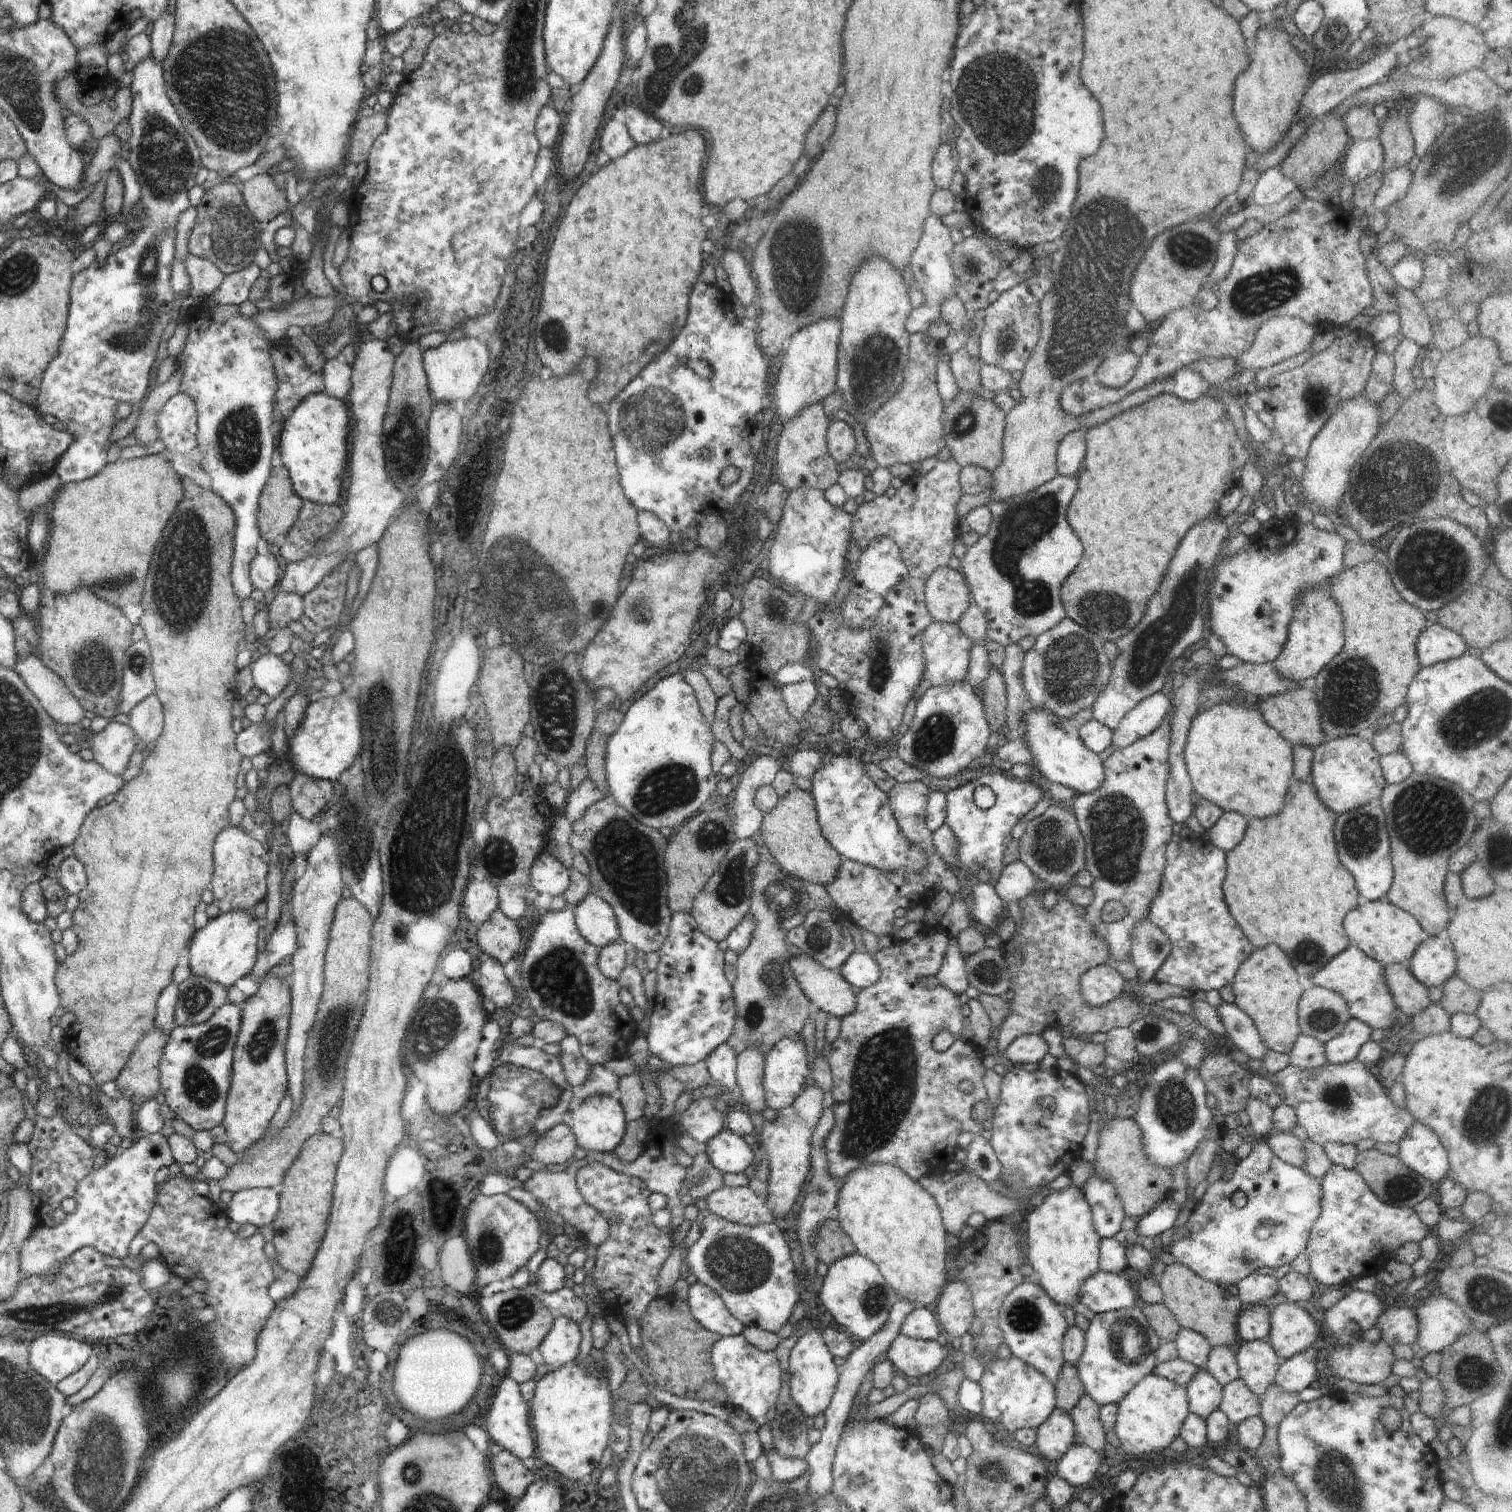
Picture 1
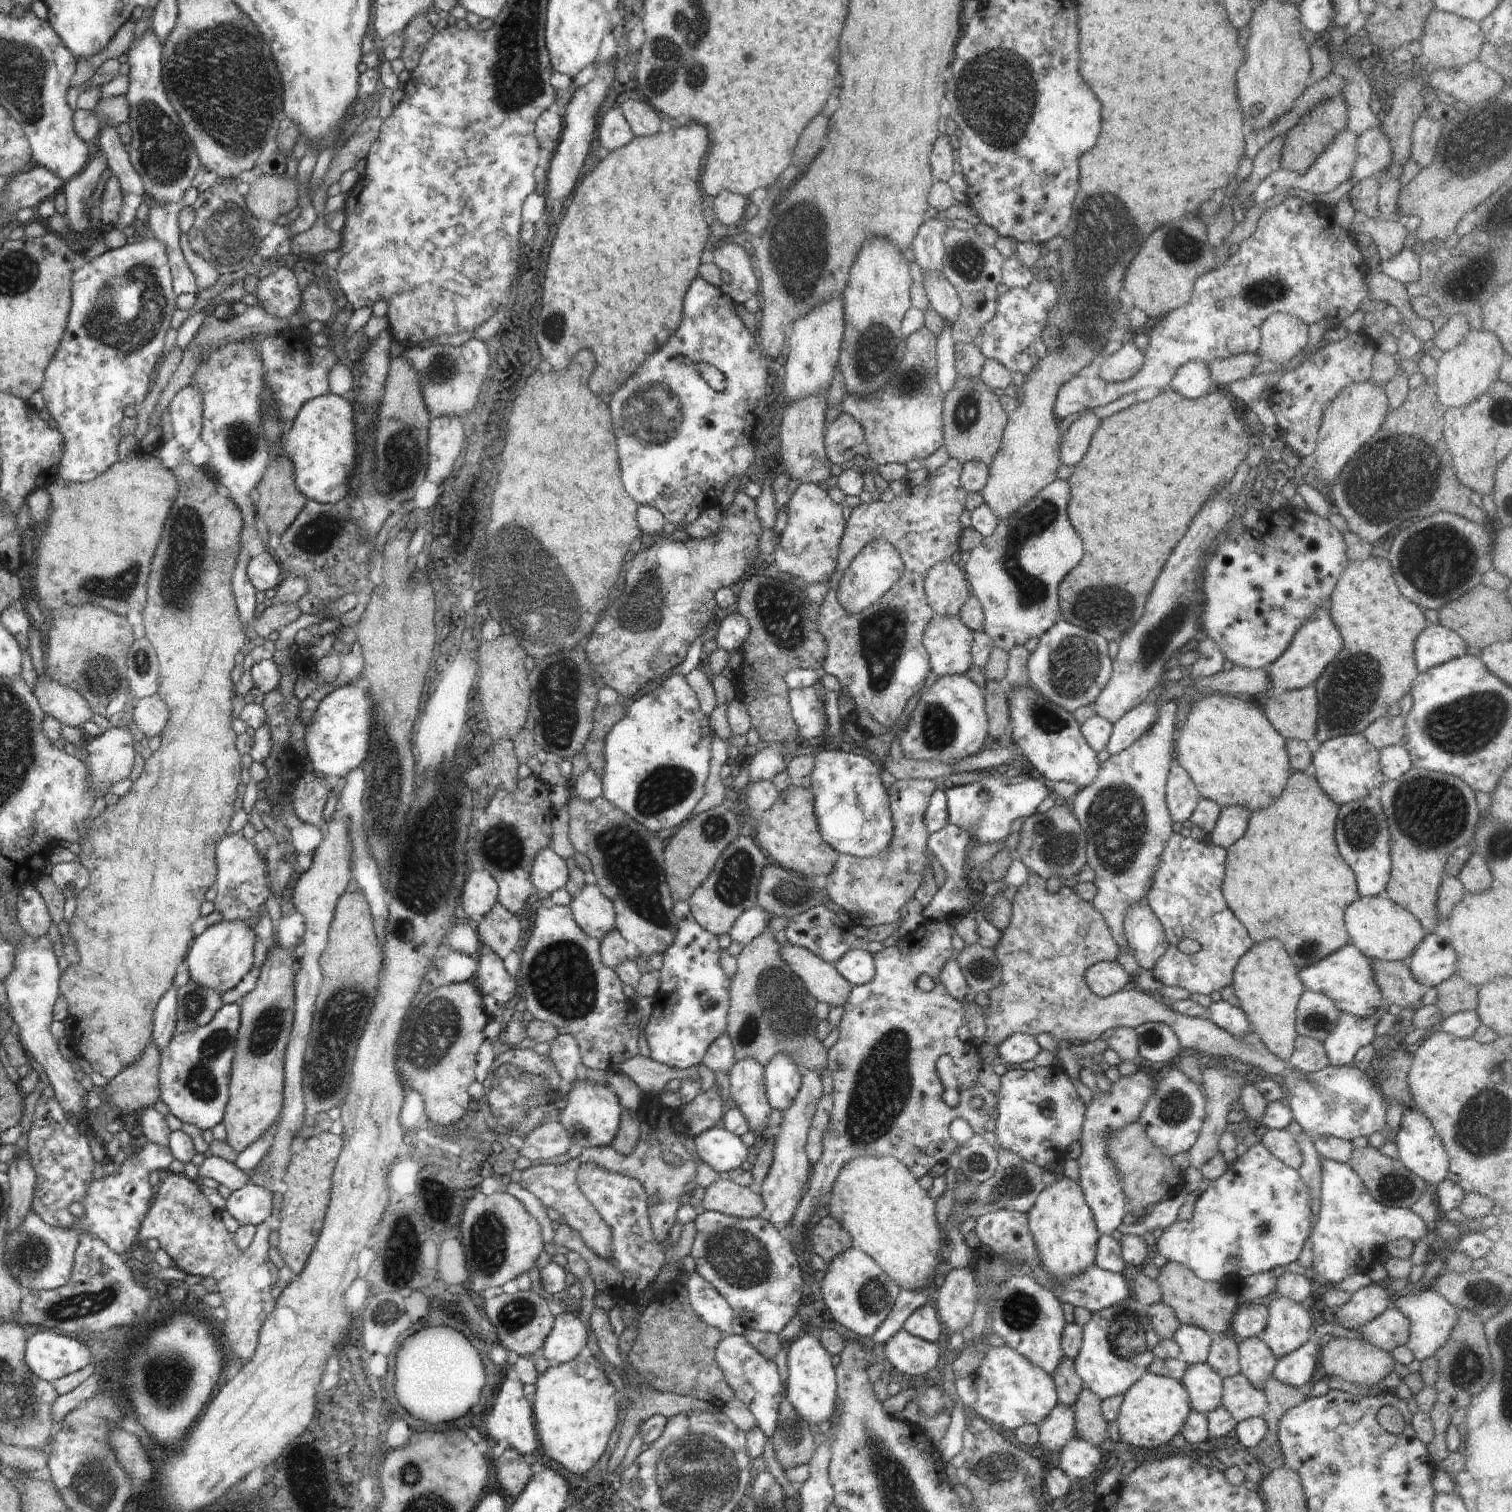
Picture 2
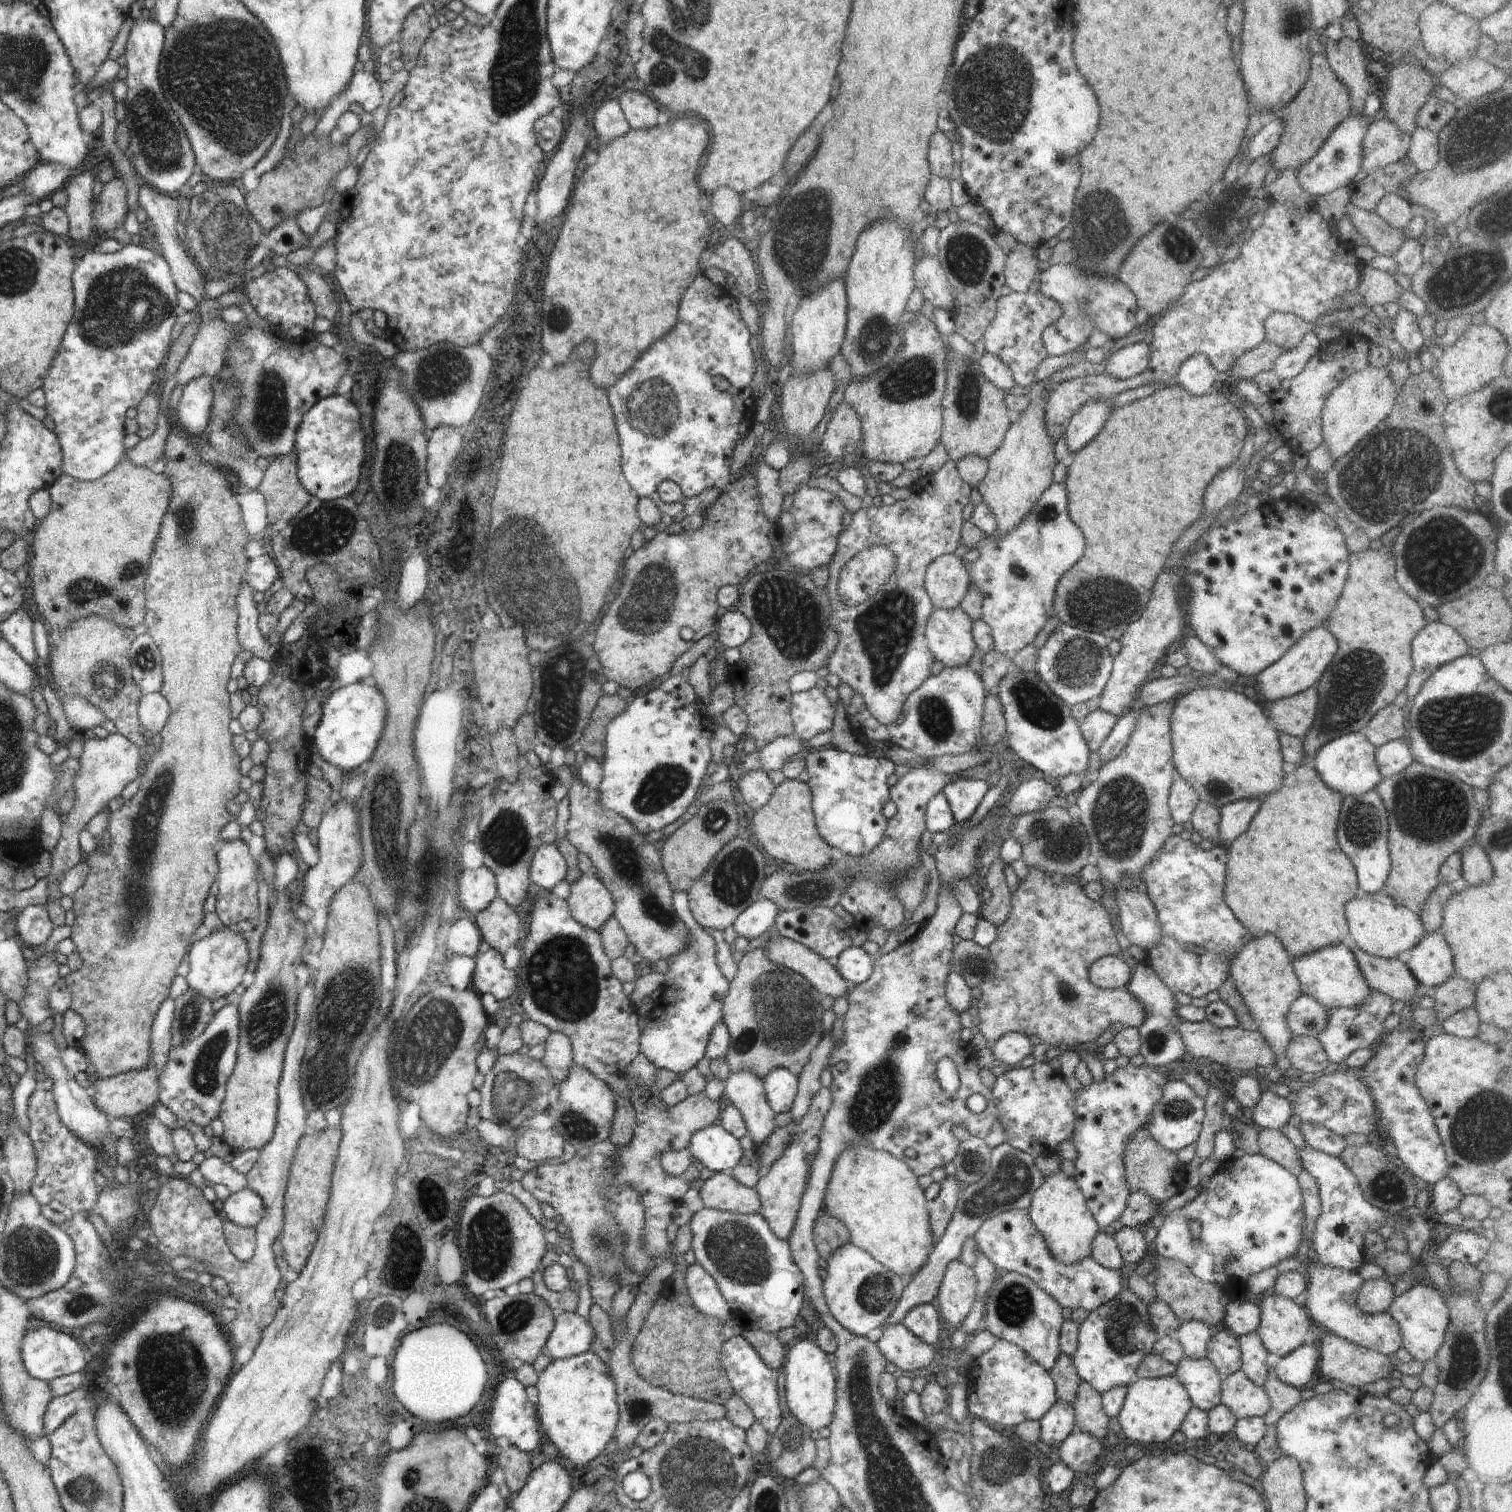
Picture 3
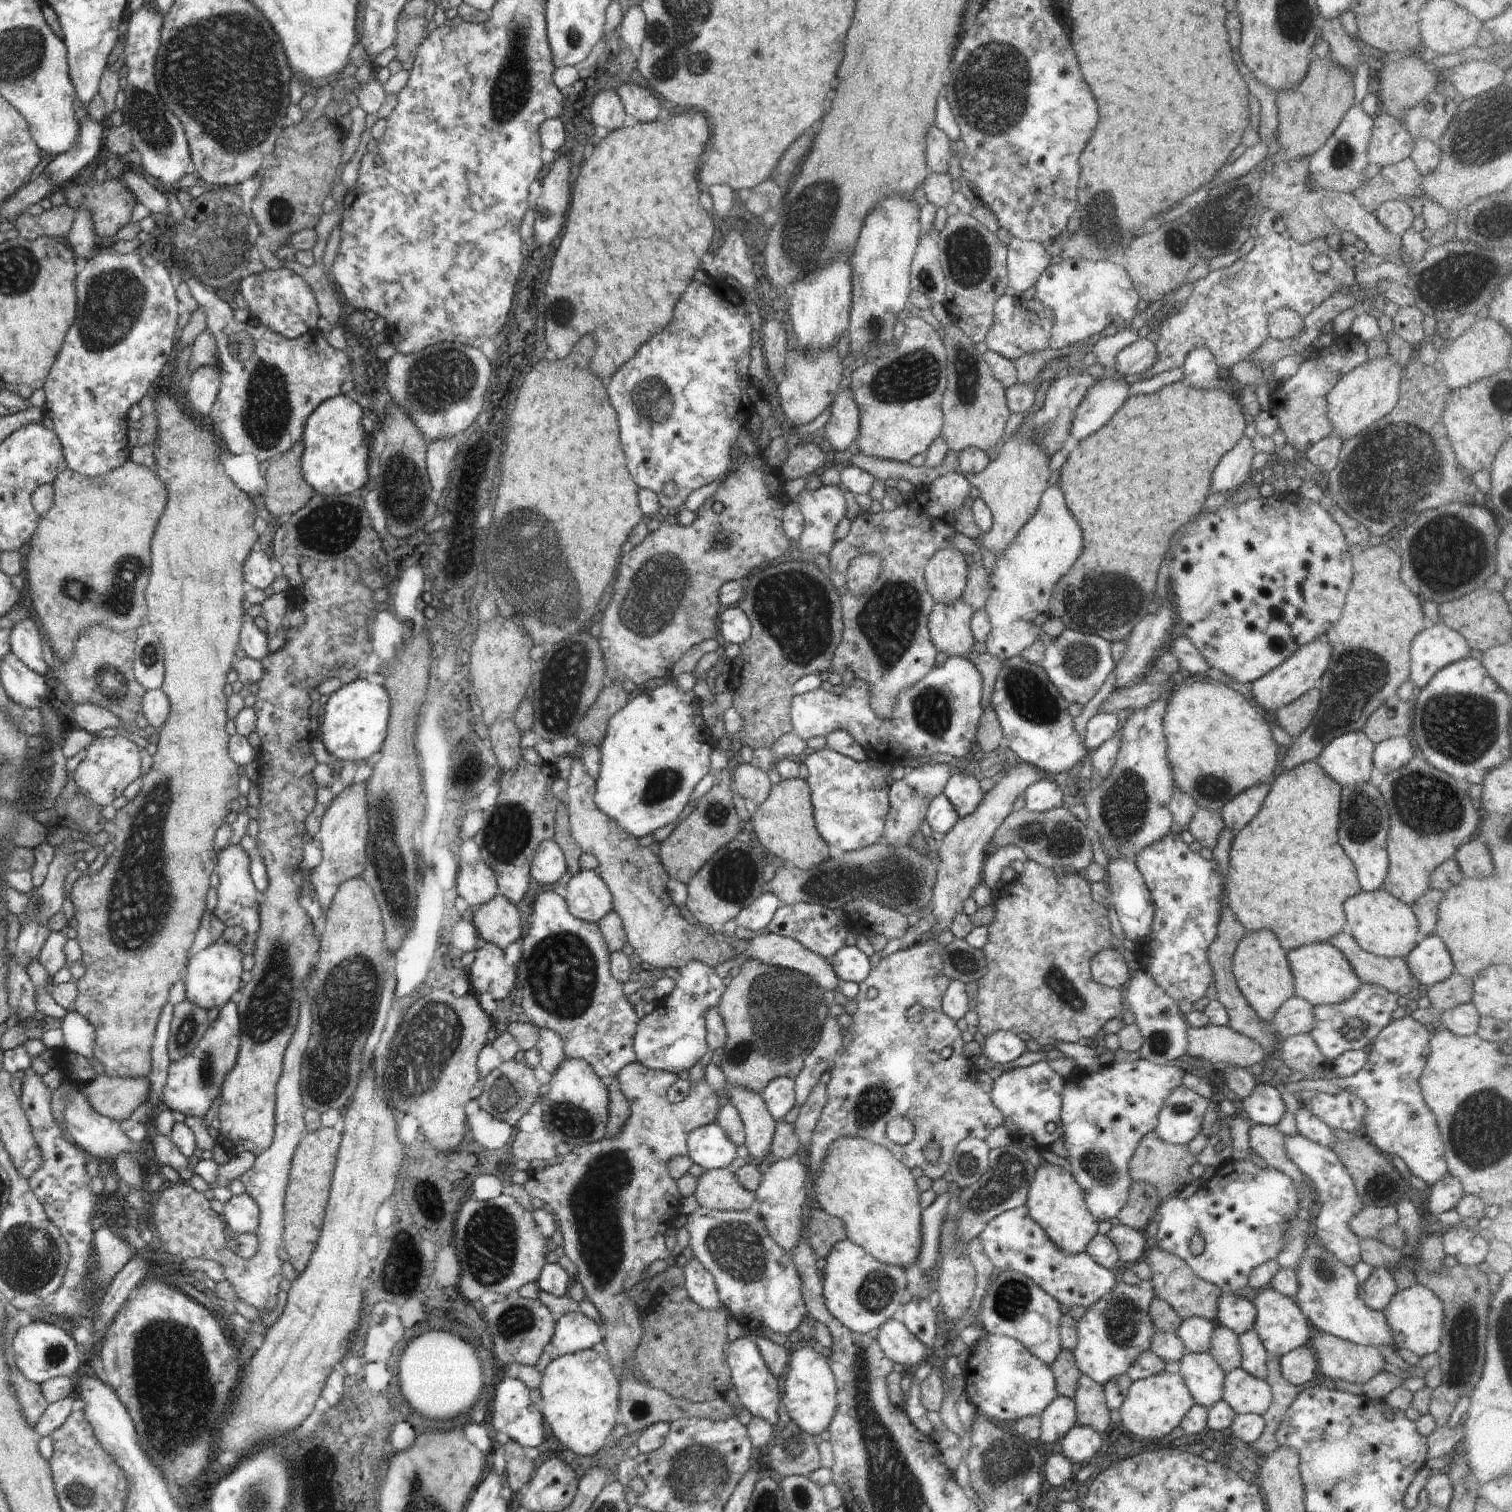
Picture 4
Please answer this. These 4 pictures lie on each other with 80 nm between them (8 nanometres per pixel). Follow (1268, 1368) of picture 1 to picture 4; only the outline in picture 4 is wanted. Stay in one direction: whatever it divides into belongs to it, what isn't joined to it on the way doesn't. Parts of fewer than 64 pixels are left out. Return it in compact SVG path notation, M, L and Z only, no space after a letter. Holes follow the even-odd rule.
M1254 1330L1239 1335L1242 1362L1241 1367L1259 1379L1267 1377L1268 1351L1264 1348L1258 1333Z

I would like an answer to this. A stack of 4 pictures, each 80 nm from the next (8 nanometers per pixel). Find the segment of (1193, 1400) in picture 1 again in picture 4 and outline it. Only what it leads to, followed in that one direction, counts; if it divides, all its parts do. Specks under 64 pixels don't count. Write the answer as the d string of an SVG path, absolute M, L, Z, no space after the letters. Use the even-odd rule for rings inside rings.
M1186 1353L1179 1362L1179 1373L1199 1405L1208 1408L1223 1399L1226 1373L1212 1354Z

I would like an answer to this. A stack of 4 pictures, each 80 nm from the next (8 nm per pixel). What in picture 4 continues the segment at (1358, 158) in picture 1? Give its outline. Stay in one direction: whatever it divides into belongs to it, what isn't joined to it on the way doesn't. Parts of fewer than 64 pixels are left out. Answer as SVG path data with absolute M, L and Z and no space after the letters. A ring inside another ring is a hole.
M1382 111L1373 117L1367 160L1378 166L1393 165L1403 161L1413 151L1413 138L1391 114Z

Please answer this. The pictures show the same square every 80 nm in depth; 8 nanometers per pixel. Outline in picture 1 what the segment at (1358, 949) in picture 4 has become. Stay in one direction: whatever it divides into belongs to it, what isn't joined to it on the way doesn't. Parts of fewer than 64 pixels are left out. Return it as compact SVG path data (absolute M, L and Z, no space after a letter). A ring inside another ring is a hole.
M1406 964L1384 965L1383 975L1395 1005L1407 1015L1414 1016L1434 1003L1430 1000L1428 987L1414 978Z

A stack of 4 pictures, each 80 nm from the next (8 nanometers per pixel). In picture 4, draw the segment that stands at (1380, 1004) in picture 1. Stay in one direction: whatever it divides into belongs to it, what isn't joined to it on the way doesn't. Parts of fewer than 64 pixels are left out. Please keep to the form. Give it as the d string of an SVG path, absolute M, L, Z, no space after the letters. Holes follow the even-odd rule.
M1312 943L1287 951L1290 970L1294 977L1294 997L1304 999L1313 1007L1344 1002L1357 993L1361 980L1356 976L1346 957L1330 943Z

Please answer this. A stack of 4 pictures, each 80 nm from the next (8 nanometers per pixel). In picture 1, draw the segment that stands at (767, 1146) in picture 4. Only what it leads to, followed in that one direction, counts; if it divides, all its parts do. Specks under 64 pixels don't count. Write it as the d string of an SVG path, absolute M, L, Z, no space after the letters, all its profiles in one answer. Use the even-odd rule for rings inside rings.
M746 1049L736 1057L736 1084L741 1094L741 1103L750 1112L761 1113L767 1107L763 1087L765 1056L756 1049Z

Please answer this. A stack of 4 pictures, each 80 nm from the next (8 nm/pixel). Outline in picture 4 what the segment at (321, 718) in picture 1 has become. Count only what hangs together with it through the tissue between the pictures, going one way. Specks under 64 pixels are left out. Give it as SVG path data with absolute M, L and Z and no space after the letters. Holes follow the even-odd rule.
M356 678L325 698L321 741L332 756L343 762L369 760L378 754L387 737L389 696L382 685Z

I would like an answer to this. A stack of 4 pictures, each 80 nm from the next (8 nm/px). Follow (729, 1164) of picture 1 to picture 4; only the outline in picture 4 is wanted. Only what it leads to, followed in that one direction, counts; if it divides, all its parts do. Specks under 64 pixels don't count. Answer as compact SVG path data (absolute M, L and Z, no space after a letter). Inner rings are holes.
M716 1122L688 1133L687 1154L704 1171L726 1168L737 1157L736 1145Z

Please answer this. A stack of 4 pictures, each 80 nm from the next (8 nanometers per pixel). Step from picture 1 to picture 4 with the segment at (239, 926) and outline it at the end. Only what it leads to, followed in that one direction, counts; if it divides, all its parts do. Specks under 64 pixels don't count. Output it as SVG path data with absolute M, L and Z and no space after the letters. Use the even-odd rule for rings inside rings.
M223 939L215 943L200 946L200 951L188 961L184 986L186 999L205 1011L211 1008L221 1009L228 1001L235 1000L240 993L240 977L243 954L237 946L225 944Z

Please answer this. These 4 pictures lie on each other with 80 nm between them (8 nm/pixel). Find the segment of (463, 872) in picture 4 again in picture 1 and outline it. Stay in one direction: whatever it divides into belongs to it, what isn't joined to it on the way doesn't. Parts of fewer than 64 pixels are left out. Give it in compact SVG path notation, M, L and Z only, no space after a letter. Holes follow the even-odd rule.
M472 875L463 892L463 906L466 916L480 926L499 908L499 892L489 880Z

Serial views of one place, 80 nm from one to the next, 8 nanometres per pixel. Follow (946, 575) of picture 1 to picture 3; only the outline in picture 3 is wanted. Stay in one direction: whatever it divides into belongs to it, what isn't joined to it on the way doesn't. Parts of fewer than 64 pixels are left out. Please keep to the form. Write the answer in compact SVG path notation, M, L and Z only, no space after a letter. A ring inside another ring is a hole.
M948 553L927 566L924 586L934 608L950 610L959 606L971 582L967 563Z

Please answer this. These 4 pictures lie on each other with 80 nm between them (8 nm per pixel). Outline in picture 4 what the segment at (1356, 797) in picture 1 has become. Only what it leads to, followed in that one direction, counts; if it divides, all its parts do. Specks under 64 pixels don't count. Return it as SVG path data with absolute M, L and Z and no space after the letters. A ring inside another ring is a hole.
M1354 731L1337 736L1315 760L1318 766L1343 787L1370 781L1375 744L1364 734Z

